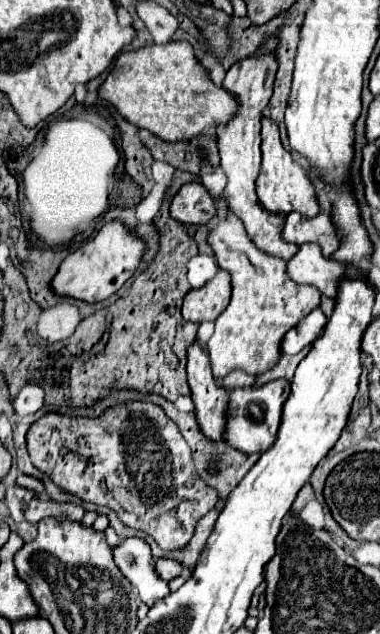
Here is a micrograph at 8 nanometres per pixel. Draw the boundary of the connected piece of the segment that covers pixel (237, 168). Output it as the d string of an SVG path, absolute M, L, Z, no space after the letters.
M266 37L262 45L264 45L262 47L264 51L260 49L260 51L256 51L256 55L250 55L242 61L234 63L228 69L226 79L222 83L226 87L226 91L232 91L238 95L240 109L238 109L236 117L232 119L232 123L216 127L218 149L220 149L220 159L222 159L220 165L228 177L228 185L222 191L220 199L226 203L228 211L234 213L244 223L248 237L260 251L288 261L296 253L296 245L286 243L280 237L286 217L282 213L276 213L276 215L268 213L256 195L256 179L260 173L260 119L262 119L262 109L268 105L268 101L272 97L274 77L276 77L276 69L278 69L276 47L280 45L280 39Z

